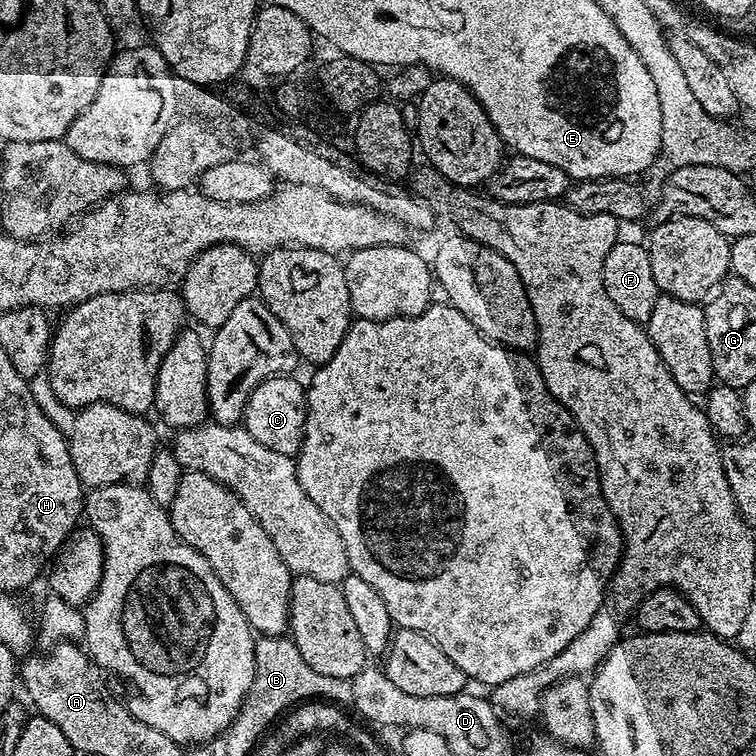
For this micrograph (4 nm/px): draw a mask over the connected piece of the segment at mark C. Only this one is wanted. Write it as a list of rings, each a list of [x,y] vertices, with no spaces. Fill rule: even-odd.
[[[285,374],[263,380],[250,393],[250,402],[246,402],[242,421],[242,426],[248,431],[250,438],[254,438],[254,442],[262,442],[262,446],[293,458],[300,455],[308,417],[308,394],[305,385],[300,385],[296,378],[295,375]]]

